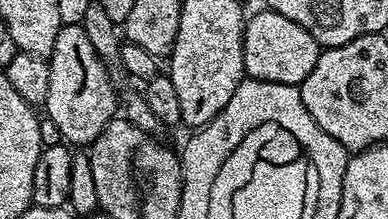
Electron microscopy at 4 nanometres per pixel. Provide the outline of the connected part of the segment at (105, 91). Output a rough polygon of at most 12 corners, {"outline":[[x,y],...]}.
{"outline":[[81,24],[60,26],[43,112],[69,146],[118,113]]}

